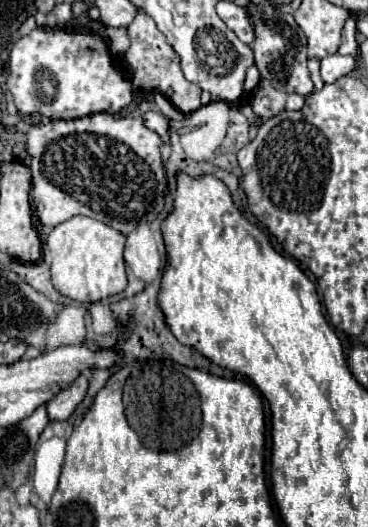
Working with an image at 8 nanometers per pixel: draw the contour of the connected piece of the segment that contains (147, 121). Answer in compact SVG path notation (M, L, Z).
M145 112L141 116L141 120L143 120L143 126L145 128L149 128L149 130L153 130L157 134L165 134L167 128L169 128L167 118L163 114L159 114L159 112Z

